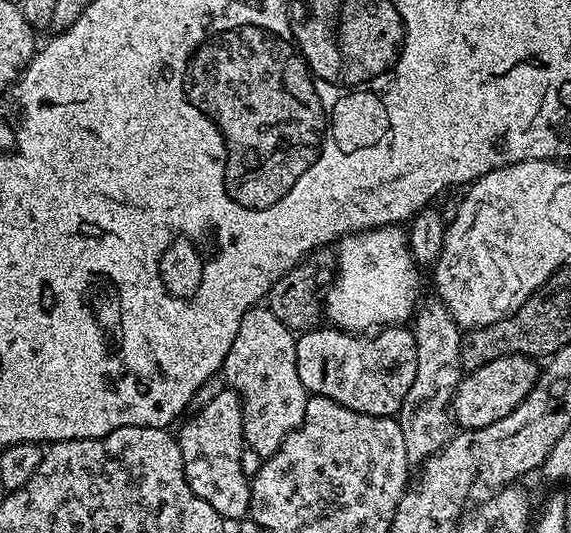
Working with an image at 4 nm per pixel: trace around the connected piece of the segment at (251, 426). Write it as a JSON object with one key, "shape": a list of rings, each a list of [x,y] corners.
{"shape":[[[260,303],[245,311],[233,347],[223,360],[221,376],[241,399],[246,448],[250,452],[252,449],[259,459],[272,457],[305,415],[309,394],[301,383],[301,375],[297,375],[296,340],[293,330],[285,327],[266,304]]]}

